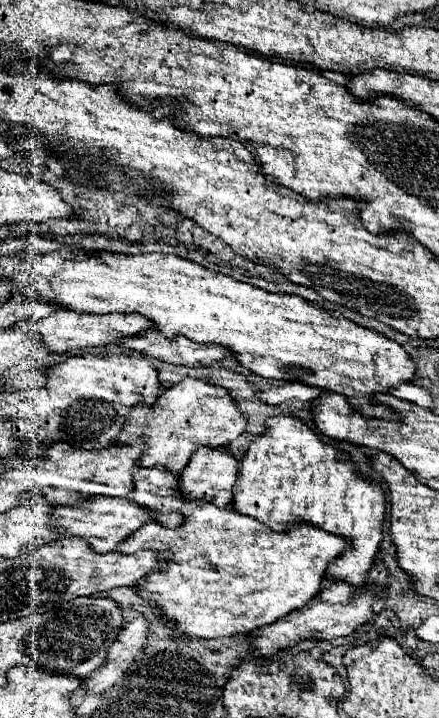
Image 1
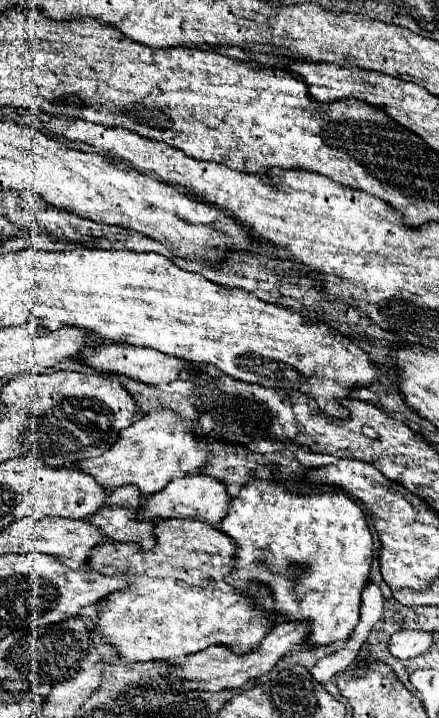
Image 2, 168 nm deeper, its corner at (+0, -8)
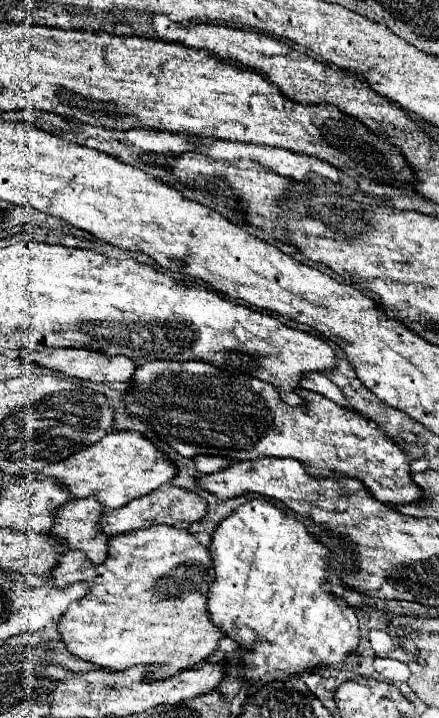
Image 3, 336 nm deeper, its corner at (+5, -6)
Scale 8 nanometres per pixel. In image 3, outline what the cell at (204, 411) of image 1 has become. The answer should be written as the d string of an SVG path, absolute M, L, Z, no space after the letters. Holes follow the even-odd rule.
M112 432L94 446L88 446L62 462L48 464L40 470L24 470L24 474L32 478L52 476L72 494L72 498L96 496L104 508L122 508L134 498L146 496L158 486L170 482L176 474L176 466L142 434Z

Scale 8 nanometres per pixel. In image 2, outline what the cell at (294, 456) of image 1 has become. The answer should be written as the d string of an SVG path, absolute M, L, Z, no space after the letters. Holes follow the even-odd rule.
M259 464L249 476L249 482L241 488L239 496L231 500L229 512L221 522L221 530L239 546L235 554L235 568L227 576L229 584L239 590L247 590L247 582L251 580L267 584L273 592L275 610L277 616L281 616L279 620L309 620L309 642L315 646L347 638L359 622L361 592L369 582L369 568L373 562L373 536L363 508L345 492L289 492L287 484L279 476L279 470L273 470L267 464ZM295 564L307 566L299 578L295 576Z

